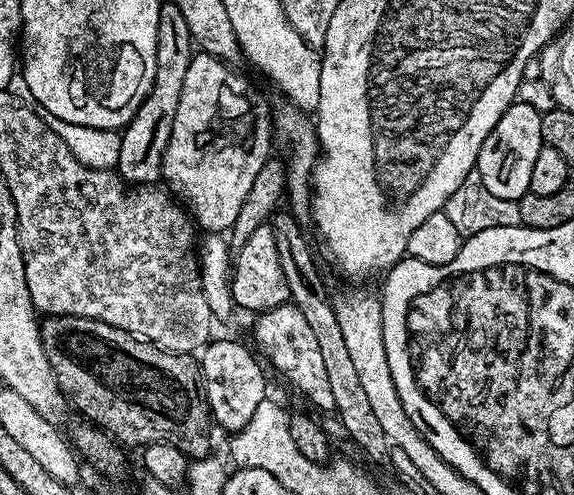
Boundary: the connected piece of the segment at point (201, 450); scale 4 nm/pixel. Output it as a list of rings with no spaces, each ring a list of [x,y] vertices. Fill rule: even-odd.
[[[48,316],[40,324],[39,334],[49,359],[49,367],[53,367],[53,375],[57,375],[57,383],[64,397],[87,416],[84,418],[88,422],[114,438],[120,446],[173,443],[173,447],[177,447],[189,459],[205,457],[212,452],[211,408],[207,406],[200,362],[192,354],[169,353],[150,341],[88,317]]]

